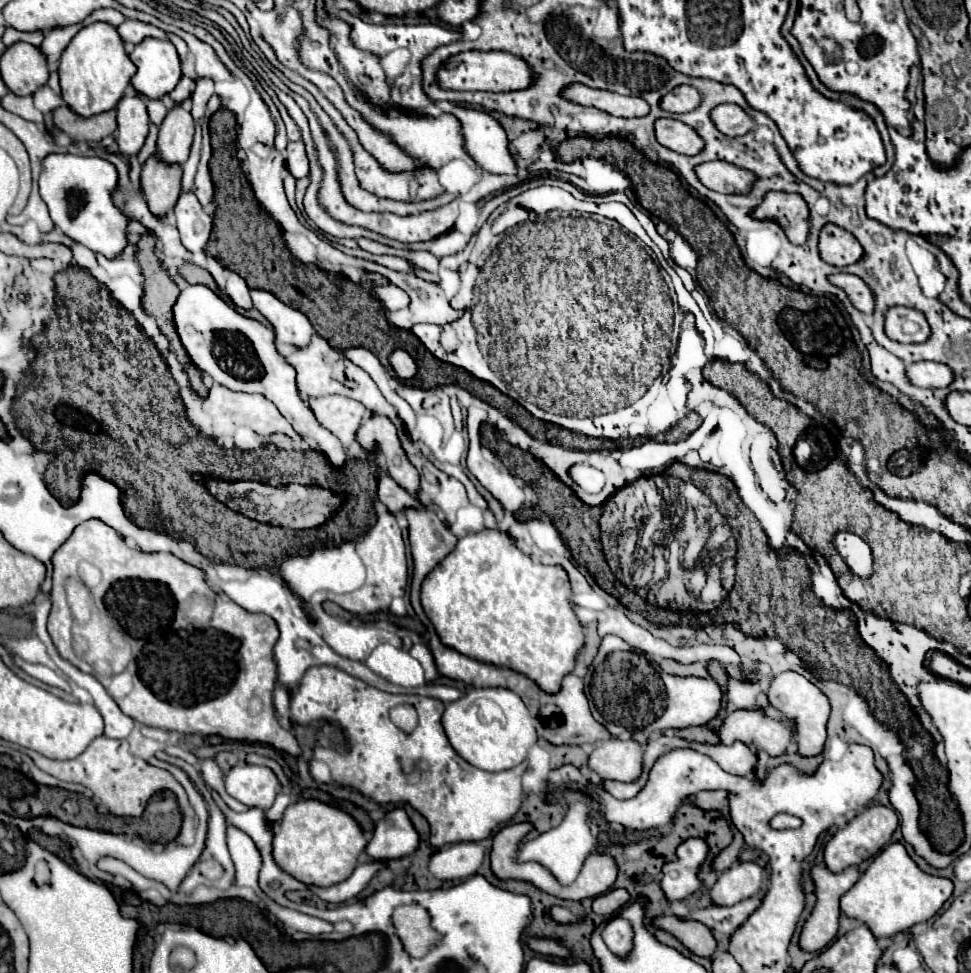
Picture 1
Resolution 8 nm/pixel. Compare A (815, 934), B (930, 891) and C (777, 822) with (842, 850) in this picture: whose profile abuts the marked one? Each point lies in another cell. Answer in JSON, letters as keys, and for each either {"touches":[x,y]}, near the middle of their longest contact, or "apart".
{"A":{"touches":[840,871]},"B":{"touches":[880,851]},"C":"apart"}

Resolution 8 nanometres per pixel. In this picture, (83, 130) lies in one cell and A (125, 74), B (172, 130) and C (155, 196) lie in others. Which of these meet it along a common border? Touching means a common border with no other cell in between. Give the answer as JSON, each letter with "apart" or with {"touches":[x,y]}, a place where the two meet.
{"A":{"touches":[85,116]},"B":"apart","C":"apart"}

